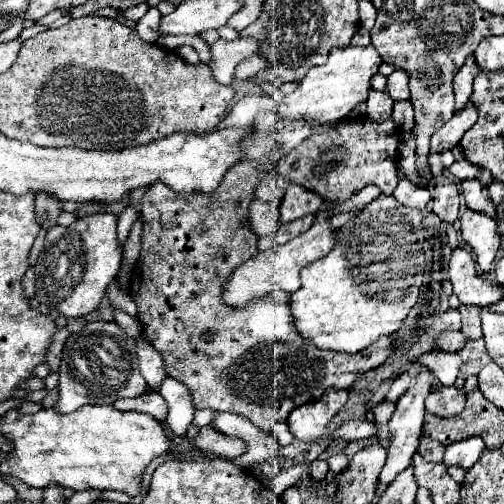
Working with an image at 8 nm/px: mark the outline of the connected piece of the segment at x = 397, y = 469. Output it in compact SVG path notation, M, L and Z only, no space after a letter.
M415 361L415 365L419 367L419 375L415 377L413 385L397 399L395 411L393 411L389 423L387 423L389 425L389 433L391 433L391 439L389 439L389 457L387 457L385 465L383 465L383 475L379 477L381 483L385 483L385 485L389 485L397 477L397 473L401 473L409 465L413 453L417 451L419 435L421 435L421 429L423 429L425 399L427 399L431 387L433 387L433 381L435 381L435 373L427 365L423 365L421 361Z

